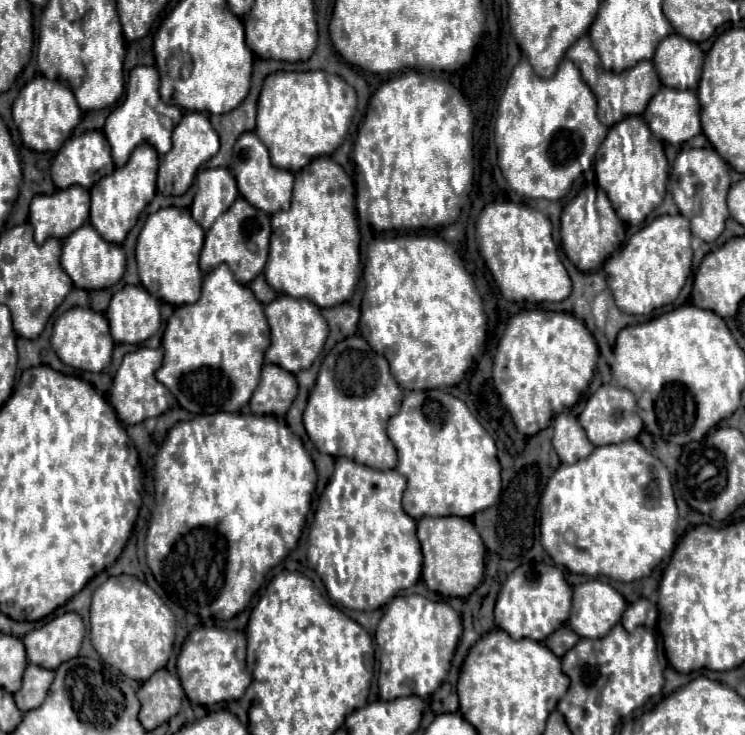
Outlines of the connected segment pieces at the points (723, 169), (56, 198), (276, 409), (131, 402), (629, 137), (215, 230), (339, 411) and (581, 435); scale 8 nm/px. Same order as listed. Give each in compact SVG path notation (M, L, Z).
M689 148L675 158L669 178L669 190L679 212L691 220L693 236L699 236L705 242L713 242L723 232L725 220L729 218L729 210L725 204L729 184L729 166L711 148Z
M71 186L65 190L57 190L53 194L35 196L29 208L29 222L35 230L35 242L43 244L47 238L67 238L75 228L87 224L89 220L89 190L81 186Z
M265 364L261 370L261 382L251 396L253 414L281 416L289 410L297 396L297 380L291 372L283 372L277 364Z
M137 348L123 356L123 362L113 378L111 396L109 396L109 402L123 424L139 424L145 418L159 416L170 408L167 398L169 391L155 378L155 370L161 366L161 362L163 362L161 348Z
M627 116L609 128L605 142L599 146L593 167L597 172L597 184L607 192L613 210L623 222L641 224L653 208L663 202L669 164L661 140L651 136L651 130L641 116Z
M237 198L235 204L227 212L223 212L223 216L219 216L219 220L215 220L211 230L205 234L205 246L201 250L199 266L203 272L209 272L219 264L227 264L237 282L249 284L265 268L269 236L271 236L269 214L259 212L259 208L247 204L247 200Z
M361 336L337 342L323 358L317 382L303 412L303 424L319 448L329 456L347 456L377 470L395 468L395 446L387 436L387 420L395 416L403 400L403 390L391 376L385 356L379 356Z
M557 414L553 420L553 448L561 462L573 464L577 460L587 458L591 450L591 442L587 440L587 434L583 432L579 420L571 414Z

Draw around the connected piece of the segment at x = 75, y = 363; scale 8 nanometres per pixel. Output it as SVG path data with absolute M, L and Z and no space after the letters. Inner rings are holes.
M75 306L67 312L63 312L55 324L53 324L53 334L51 334L51 348L57 352L57 356L79 370L89 370L89 372L101 372L105 366L111 362L111 352L113 352L115 342L111 340L109 334L109 324L107 318L101 312L95 312L91 308L81 308Z

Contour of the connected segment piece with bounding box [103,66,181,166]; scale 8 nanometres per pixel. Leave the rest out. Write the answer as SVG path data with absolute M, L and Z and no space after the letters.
M135 66L127 80L127 90L123 102L107 116L103 134L107 136L113 152L113 160L117 166L123 166L131 152L141 144L151 144L159 154L167 154L171 150L171 132L175 124L181 120L181 110L177 106L169 106L159 98L159 72L155 66Z

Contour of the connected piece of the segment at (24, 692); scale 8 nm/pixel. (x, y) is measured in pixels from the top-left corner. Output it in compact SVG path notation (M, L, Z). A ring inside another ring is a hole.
M29 664L23 674L23 688L19 692L15 692L17 708L21 712L37 708L45 700L45 694L53 682L53 676L55 676L53 670Z

